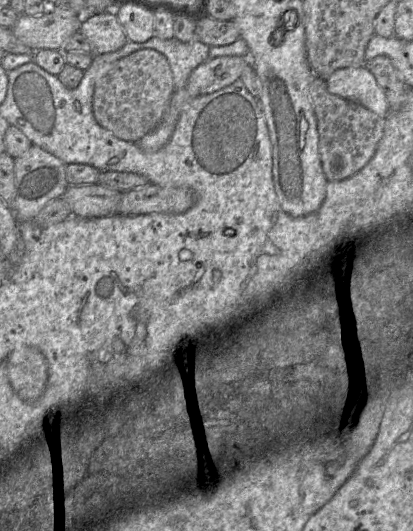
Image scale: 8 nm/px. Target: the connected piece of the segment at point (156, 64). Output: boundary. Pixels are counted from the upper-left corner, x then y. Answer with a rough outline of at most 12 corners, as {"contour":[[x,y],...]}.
{"contour":[[142,49],[97,80],[93,113],[137,142],[173,93],[167,58]]}

